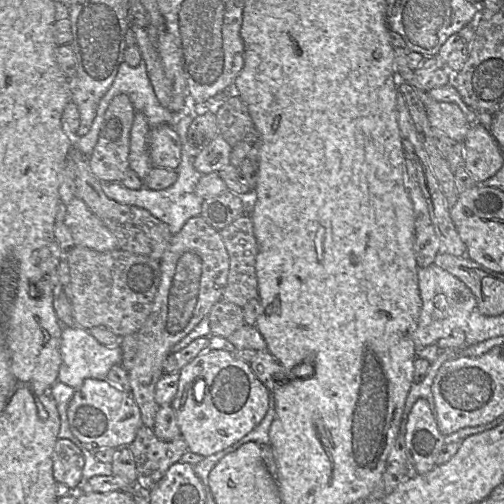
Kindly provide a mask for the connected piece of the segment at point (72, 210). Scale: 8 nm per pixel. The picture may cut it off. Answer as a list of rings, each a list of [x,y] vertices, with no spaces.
[[[76,197],[66,205],[63,222],[70,229],[76,246],[99,252],[118,249],[116,237],[80,198]]]

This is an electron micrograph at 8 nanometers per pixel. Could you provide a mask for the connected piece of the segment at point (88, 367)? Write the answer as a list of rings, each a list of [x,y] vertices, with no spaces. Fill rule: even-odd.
[[[78,326],[62,328],[61,346],[62,363],[58,381],[78,390],[86,379],[107,380],[109,370],[114,365],[121,365],[122,351],[120,347],[108,347],[100,344],[88,330]]]

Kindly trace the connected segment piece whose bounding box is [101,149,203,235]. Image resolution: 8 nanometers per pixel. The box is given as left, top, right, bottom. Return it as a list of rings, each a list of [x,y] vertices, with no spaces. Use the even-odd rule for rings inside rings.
[[[182,149],[181,162],[176,169],[178,179],[167,189],[151,190],[143,186],[141,189],[131,190],[121,183],[102,182],[102,190],[108,198],[116,202],[146,209],[155,218],[167,224],[170,232],[174,235],[182,229],[188,219],[200,216],[201,213],[203,198],[196,194],[195,189],[202,174],[194,168],[194,158]]]

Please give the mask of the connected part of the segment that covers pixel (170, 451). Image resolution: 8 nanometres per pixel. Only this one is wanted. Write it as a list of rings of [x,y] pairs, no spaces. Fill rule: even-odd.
[[[142,425],[136,438],[128,446],[133,455],[138,490],[150,492],[164,477],[168,469],[180,462],[188,451],[188,445],[183,437],[170,442],[157,438],[153,429]]]

